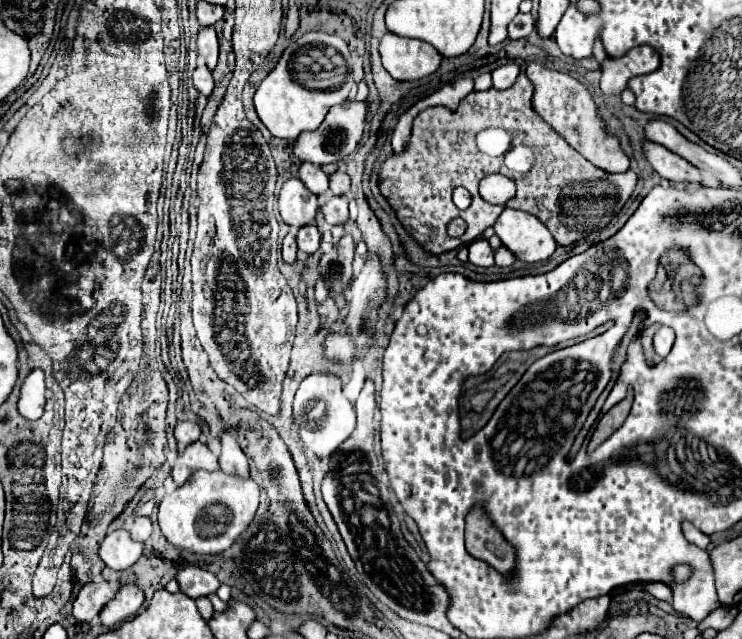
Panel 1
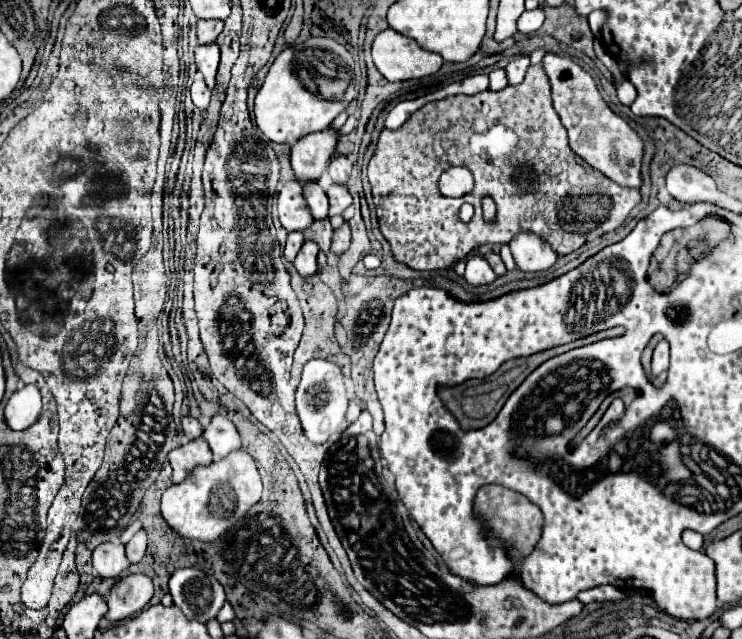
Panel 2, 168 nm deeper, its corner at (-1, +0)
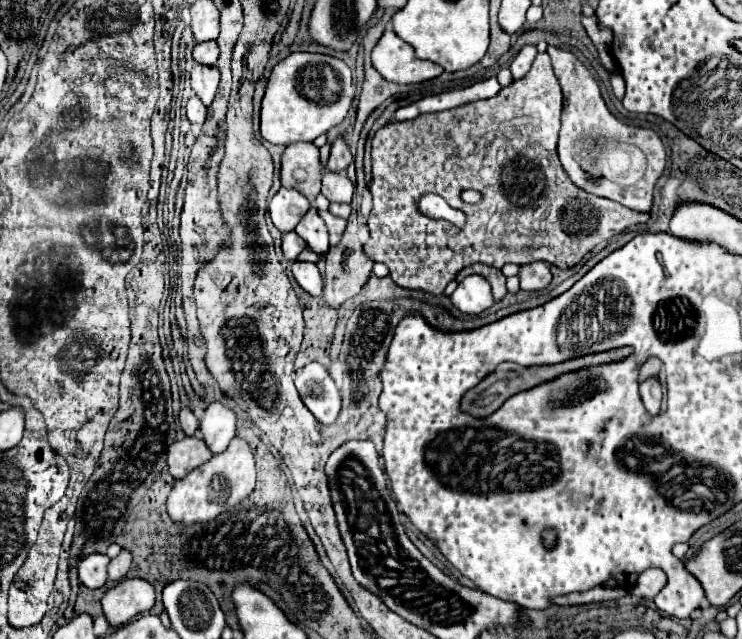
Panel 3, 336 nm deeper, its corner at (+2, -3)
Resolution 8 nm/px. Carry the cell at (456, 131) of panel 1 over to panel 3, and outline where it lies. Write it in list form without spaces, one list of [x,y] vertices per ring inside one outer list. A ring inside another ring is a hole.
[[[544,52],[536,56],[530,72],[522,80],[502,88],[490,100],[476,100],[458,108],[422,114],[408,122],[390,122],[382,126],[372,140],[370,194],[374,206],[368,216],[370,240],[364,252],[368,252],[374,262],[384,262],[398,286],[442,294],[446,284],[454,280],[468,262],[484,262],[502,268],[506,262],[528,264],[532,260],[544,260],[558,268],[570,268],[600,242],[608,242],[632,224],[648,222],[648,214],[584,192],[564,174],[556,154],[560,112],[560,84]],[[468,188],[482,192],[484,200],[480,204],[466,204],[460,194]],[[424,194],[440,194],[452,208],[466,212],[466,226],[456,228],[450,222],[424,216],[418,208]]]

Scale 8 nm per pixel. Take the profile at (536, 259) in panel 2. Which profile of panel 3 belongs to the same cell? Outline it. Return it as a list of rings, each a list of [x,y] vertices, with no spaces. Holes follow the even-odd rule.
[[[530,262],[520,266],[520,288],[522,290],[542,290],[550,284],[550,266],[546,262]]]

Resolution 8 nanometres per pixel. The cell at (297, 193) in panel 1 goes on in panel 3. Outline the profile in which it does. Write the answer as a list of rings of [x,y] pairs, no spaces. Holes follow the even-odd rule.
[[[280,188],[268,206],[270,218],[282,234],[292,232],[300,222],[300,218],[308,212],[308,208],[310,208],[310,202],[300,192],[290,188]]]

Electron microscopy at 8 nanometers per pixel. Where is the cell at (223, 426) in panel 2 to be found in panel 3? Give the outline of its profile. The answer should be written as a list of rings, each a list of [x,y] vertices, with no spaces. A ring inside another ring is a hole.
[[[218,402],[210,404],[200,420],[200,434],[214,454],[222,452],[236,436],[236,414]]]

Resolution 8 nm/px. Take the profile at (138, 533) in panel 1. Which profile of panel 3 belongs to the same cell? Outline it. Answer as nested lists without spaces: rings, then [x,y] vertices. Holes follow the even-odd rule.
[[[122,550],[108,566],[108,578],[110,580],[122,580],[126,576],[126,572],[130,570],[132,564],[132,552],[130,550]]]

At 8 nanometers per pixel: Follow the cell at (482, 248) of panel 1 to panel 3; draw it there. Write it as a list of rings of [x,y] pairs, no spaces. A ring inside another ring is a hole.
[[[480,274],[466,276],[452,294],[452,302],[458,310],[466,314],[480,314],[482,310],[490,308],[494,302],[492,286]]]

